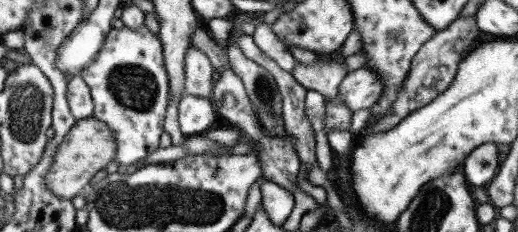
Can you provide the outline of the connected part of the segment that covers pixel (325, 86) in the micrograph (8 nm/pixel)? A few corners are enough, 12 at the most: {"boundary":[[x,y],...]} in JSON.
{"boundary":[[342,59],[296,61],[289,74],[305,90],[330,99],[347,74]]}

